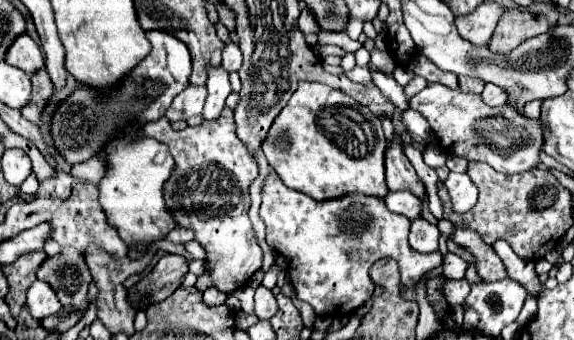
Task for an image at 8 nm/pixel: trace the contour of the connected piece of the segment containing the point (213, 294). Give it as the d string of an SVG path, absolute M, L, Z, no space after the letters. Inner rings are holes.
M206 290L204 292L204 304L206 306L220 306L220 304L224 304L226 302L226 294L222 294L222 292L218 292L218 290Z

